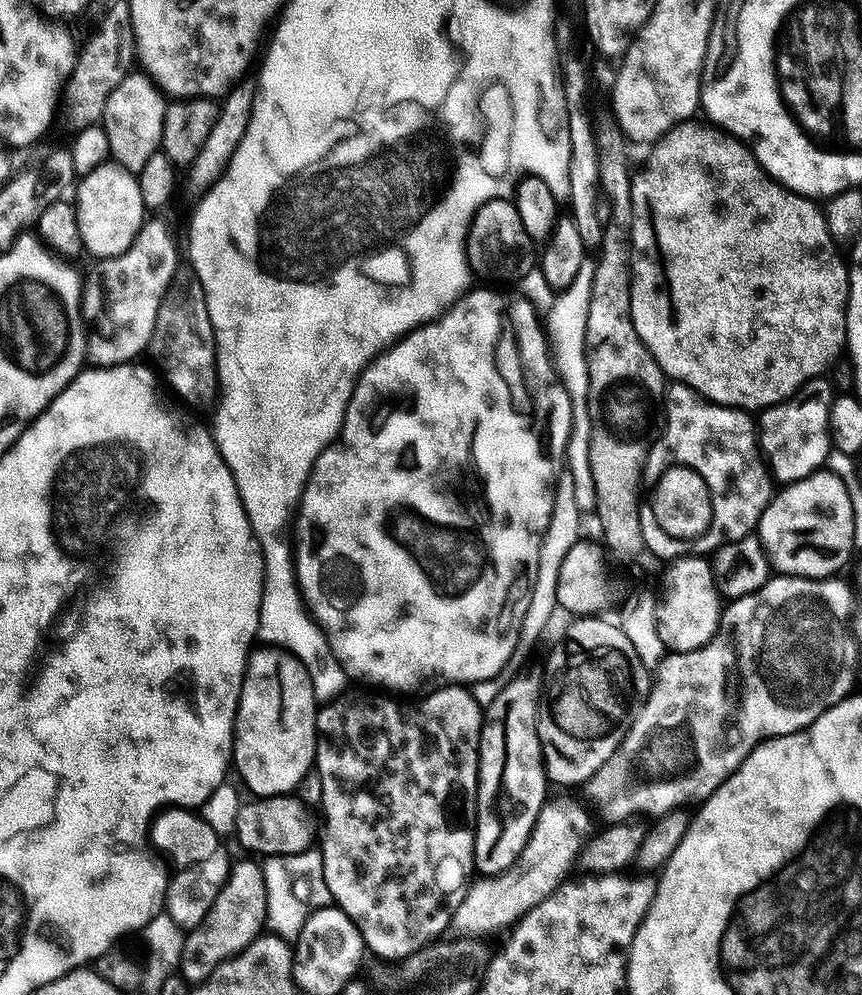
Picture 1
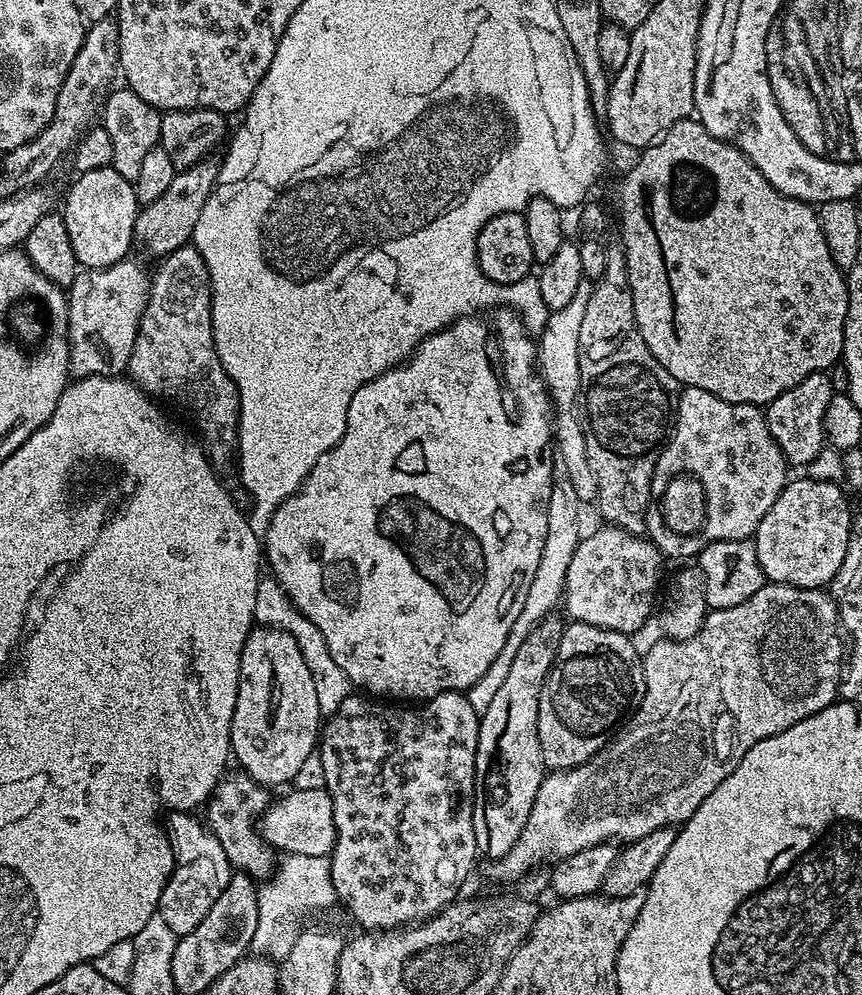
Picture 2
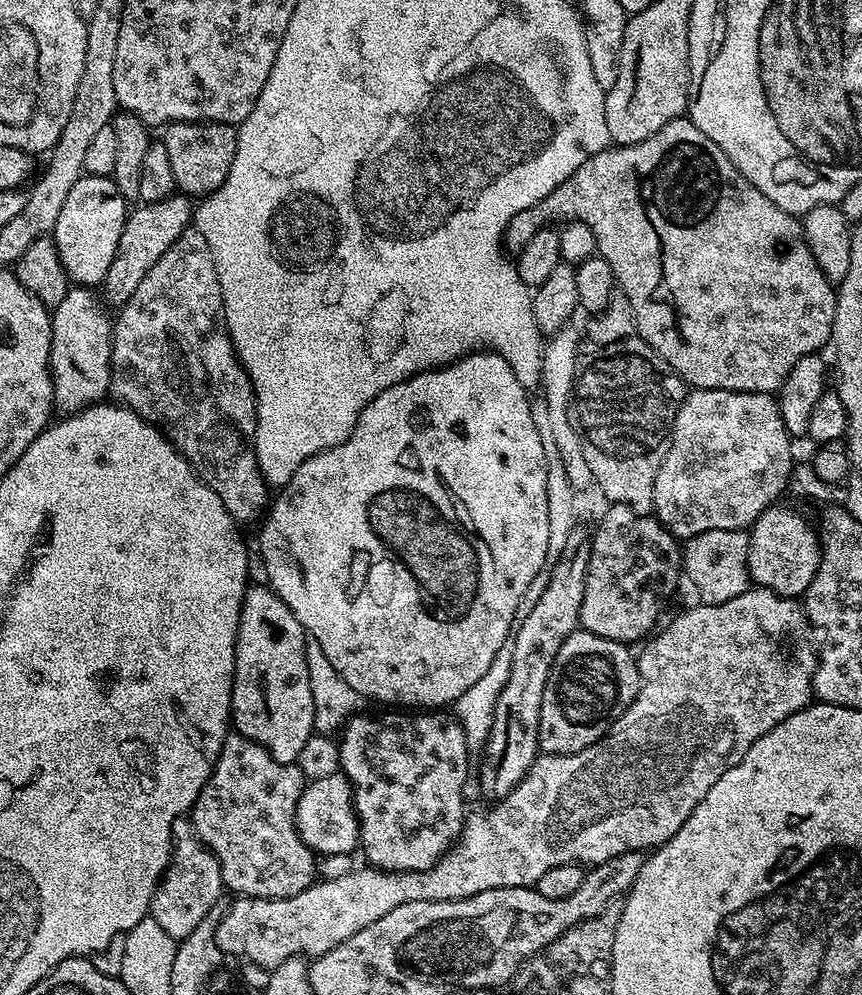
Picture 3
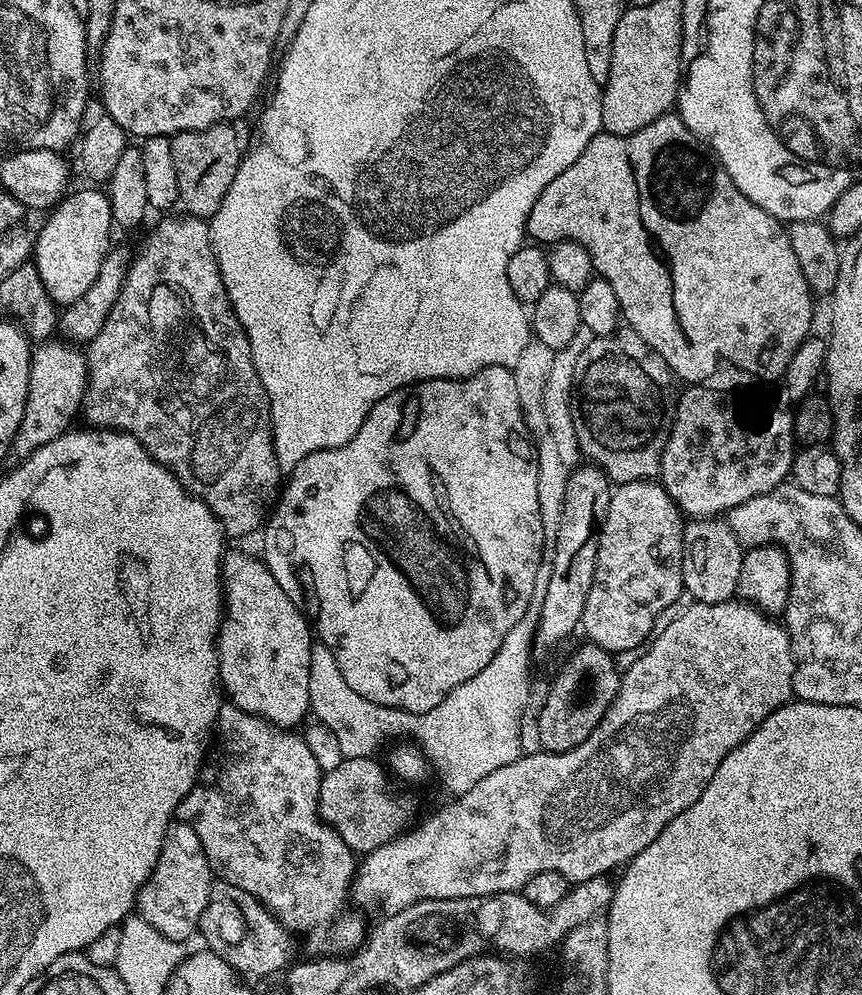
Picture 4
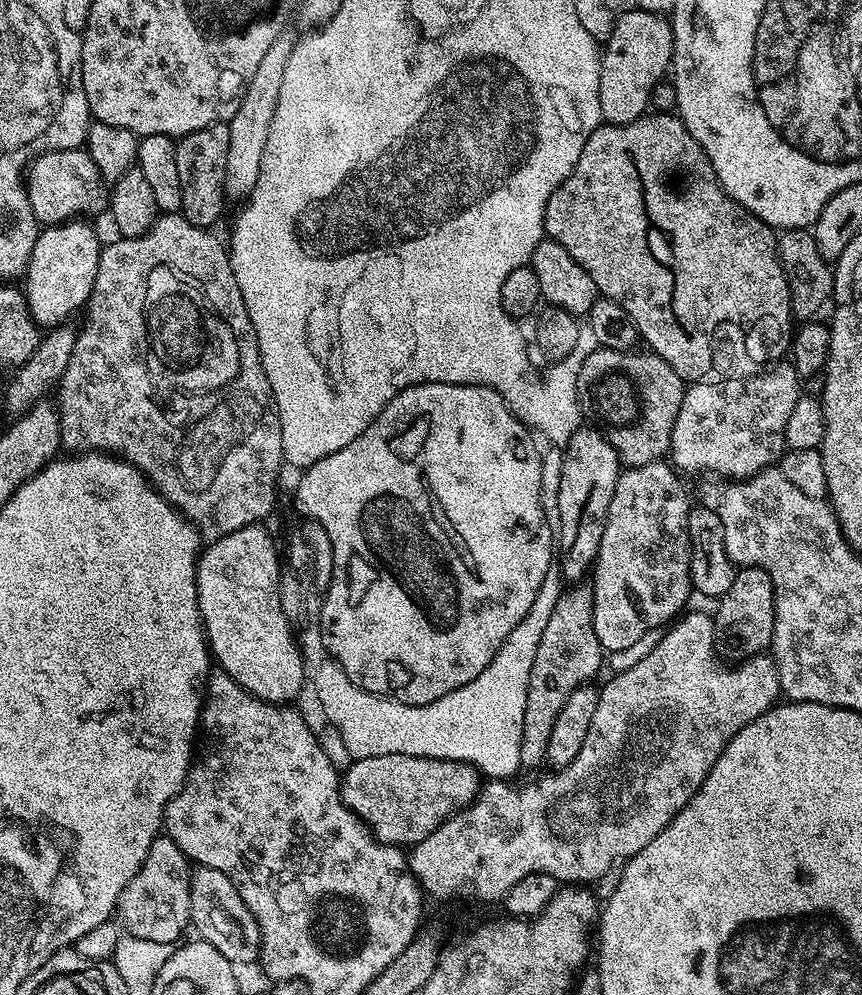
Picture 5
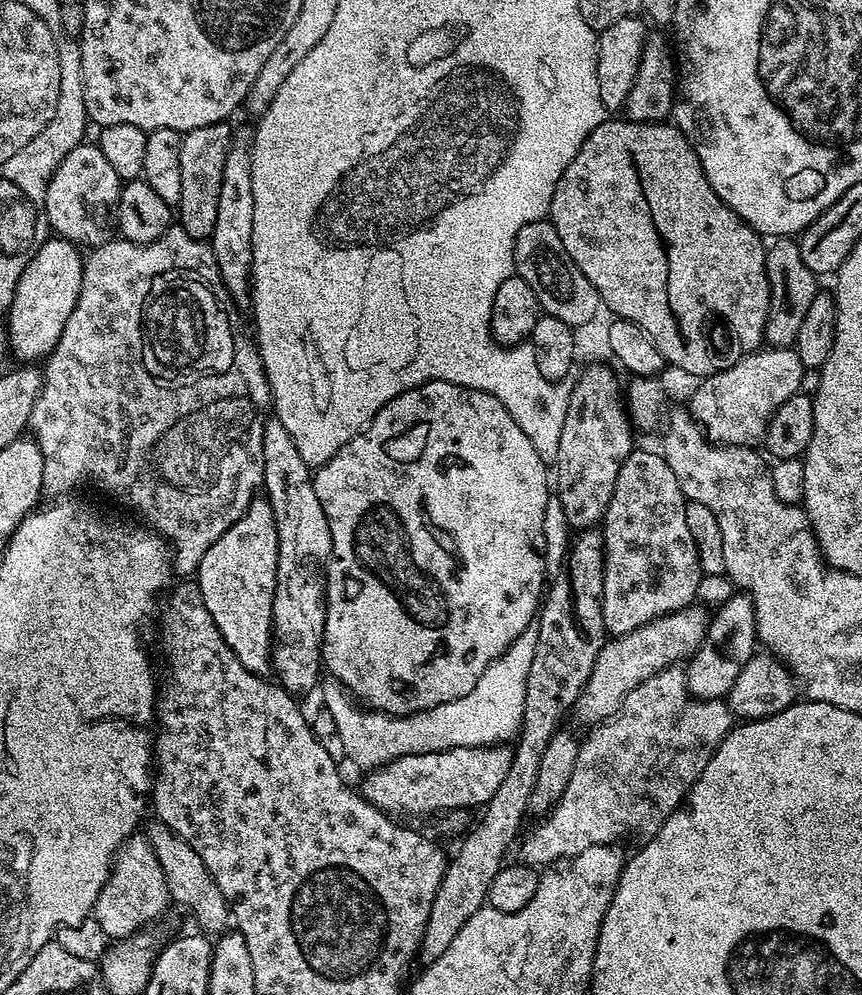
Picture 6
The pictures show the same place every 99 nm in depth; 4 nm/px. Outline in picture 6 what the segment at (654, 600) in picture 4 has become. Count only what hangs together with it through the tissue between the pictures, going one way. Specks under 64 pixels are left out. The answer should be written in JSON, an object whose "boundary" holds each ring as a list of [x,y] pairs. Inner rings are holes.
{"boundary":[[[634,450],[622,462],[622,470],[618,470],[618,482],[614,482],[614,494],[608,503],[608,509],[604,512],[602,531],[604,534],[604,593],[602,594],[602,614],[604,615],[604,627],[609,633],[621,636],[630,630],[638,630],[638,626],[646,626],[651,620],[657,620],[668,612],[679,612],[691,605],[700,588],[702,573],[700,559],[694,537],[686,526],[686,506],[688,501],[684,499],[682,486],[678,486],[678,478],[674,478],[674,470],[665,462],[663,455],[656,452],[640,452]]]}

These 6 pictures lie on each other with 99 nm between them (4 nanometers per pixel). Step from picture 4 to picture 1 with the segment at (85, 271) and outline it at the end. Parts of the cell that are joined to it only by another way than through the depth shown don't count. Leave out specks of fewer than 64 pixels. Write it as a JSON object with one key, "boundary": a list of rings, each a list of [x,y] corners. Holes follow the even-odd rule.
{"boundary":[[[109,162],[79,177],[75,185],[74,205],[81,246],[85,253],[96,256],[97,261],[109,260],[122,254],[140,233],[146,219],[146,209],[136,177],[137,173],[126,170],[121,164]]]}

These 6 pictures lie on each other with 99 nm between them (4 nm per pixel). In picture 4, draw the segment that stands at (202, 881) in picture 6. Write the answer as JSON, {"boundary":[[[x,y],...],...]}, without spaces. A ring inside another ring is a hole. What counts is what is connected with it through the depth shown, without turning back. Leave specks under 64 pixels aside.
{"boundary":[[[213,883],[210,902],[206,902],[206,910],[202,910],[198,932],[208,943],[205,944],[207,951],[218,954],[245,978],[283,973],[294,960],[293,937],[288,929],[267,906],[233,884]]]}

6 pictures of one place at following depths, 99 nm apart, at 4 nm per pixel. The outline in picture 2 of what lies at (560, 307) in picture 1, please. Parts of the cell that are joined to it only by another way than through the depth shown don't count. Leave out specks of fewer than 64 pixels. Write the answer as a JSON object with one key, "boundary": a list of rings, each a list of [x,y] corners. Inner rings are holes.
{"boundary":[[[589,281],[580,283],[569,305],[564,306],[560,311],[549,313],[547,326],[538,336],[537,365],[559,417],[571,413],[575,409],[573,407],[575,402],[576,405],[578,402],[581,380],[577,362],[578,333],[592,289],[593,285]]]}

